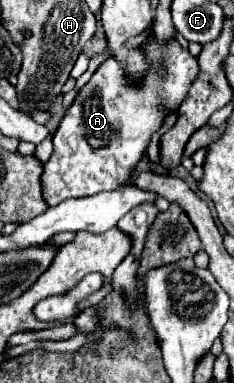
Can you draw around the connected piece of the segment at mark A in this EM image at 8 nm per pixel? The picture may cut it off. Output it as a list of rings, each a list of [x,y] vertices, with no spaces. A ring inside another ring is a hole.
[[[151,36],[147,60],[153,68],[139,86],[127,86],[121,66],[113,58],[107,58],[81,88],[53,136],[53,156],[43,164],[41,186],[49,206],[57,206],[67,198],[93,196],[129,184],[131,170],[135,170],[147,150],[151,136],[163,126],[167,114],[185,100],[199,70],[197,58],[177,40],[161,46]],[[161,62],[167,66],[165,76],[159,76]]]

